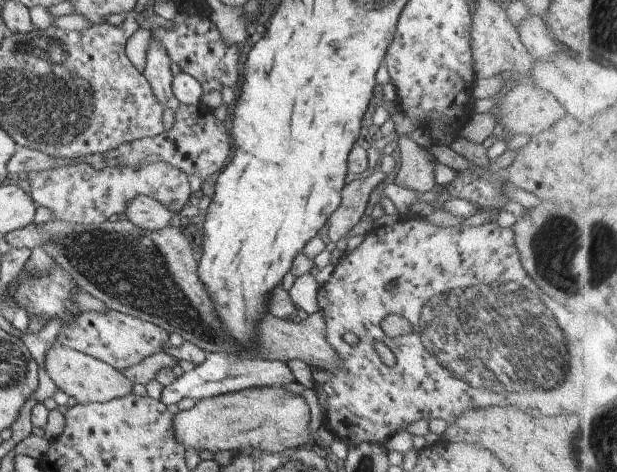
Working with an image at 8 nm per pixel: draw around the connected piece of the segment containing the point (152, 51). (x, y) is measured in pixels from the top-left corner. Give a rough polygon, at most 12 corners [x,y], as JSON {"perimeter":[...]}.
{"perimeter":[[151,39],[145,55],[144,79],[152,95],[174,111],[169,57]]}

